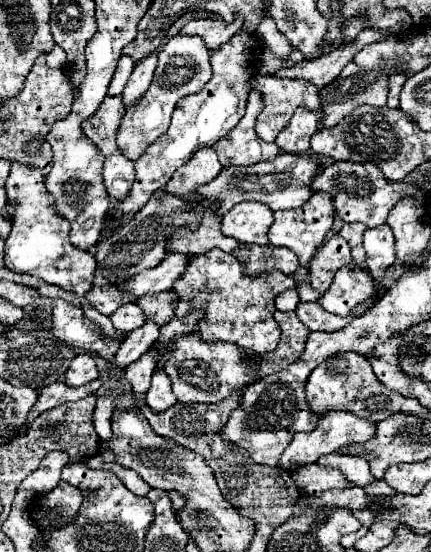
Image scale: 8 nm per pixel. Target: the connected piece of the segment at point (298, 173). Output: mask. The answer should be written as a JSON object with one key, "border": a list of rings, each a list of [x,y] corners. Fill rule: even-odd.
{"border":[[[278,153],[274,161],[266,163],[256,163],[254,167],[226,167],[222,173],[208,185],[200,187],[198,193],[200,197],[208,199],[220,199],[220,205],[216,207],[218,215],[228,213],[236,203],[242,201],[260,201],[266,203],[272,211],[282,211],[282,209],[298,209],[308,201],[314,191],[312,191],[312,179],[322,171],[322,163],[308,155],[288,155],[288,153]]]}

